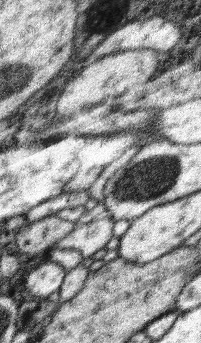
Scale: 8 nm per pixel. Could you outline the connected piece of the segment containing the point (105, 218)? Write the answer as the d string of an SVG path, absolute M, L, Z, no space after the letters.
M105 210L90 223L84 222L83 225L75 228L70 235L53 245L53 248L76 249L83 257L92 256L111 240L113 227L111 212Z

